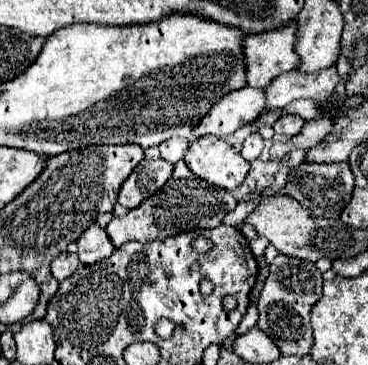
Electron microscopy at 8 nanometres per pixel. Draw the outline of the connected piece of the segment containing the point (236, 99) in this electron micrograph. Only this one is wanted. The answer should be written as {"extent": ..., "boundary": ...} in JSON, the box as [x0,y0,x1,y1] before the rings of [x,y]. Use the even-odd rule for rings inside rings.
{"extent":[195,87,265,137],"boundary":[[[243,87],[241,91],[231,91],[225,95],[215,107],[211,107],[209,115],[205,115],[195,129],[195,135],[219,135],[225,137],[239,127],[255,121],[265,111],[265,91]]]}

